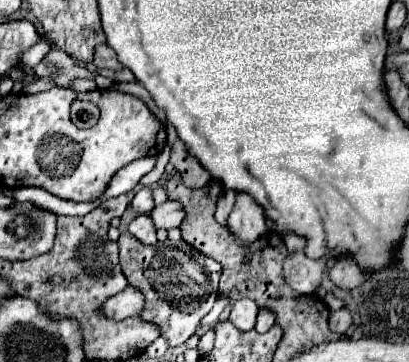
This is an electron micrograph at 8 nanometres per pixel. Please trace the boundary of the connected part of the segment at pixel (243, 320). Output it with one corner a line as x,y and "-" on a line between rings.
239,299
233,303
231,307
231,317
229,321
235,323
237,329
253,329
255,321
257,321
257,305
251,299

